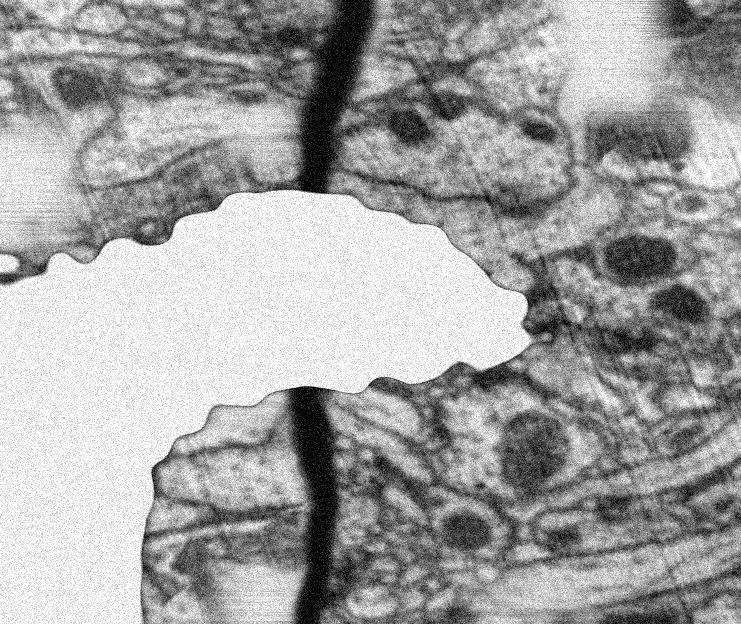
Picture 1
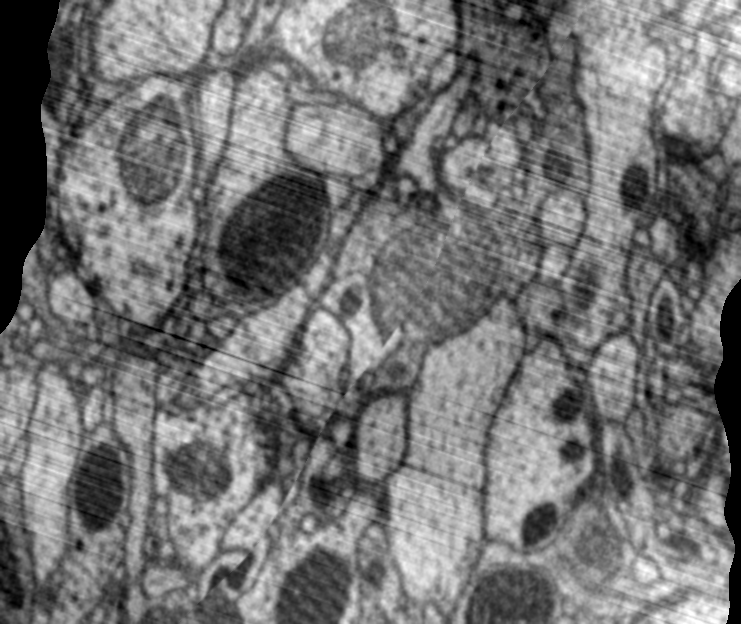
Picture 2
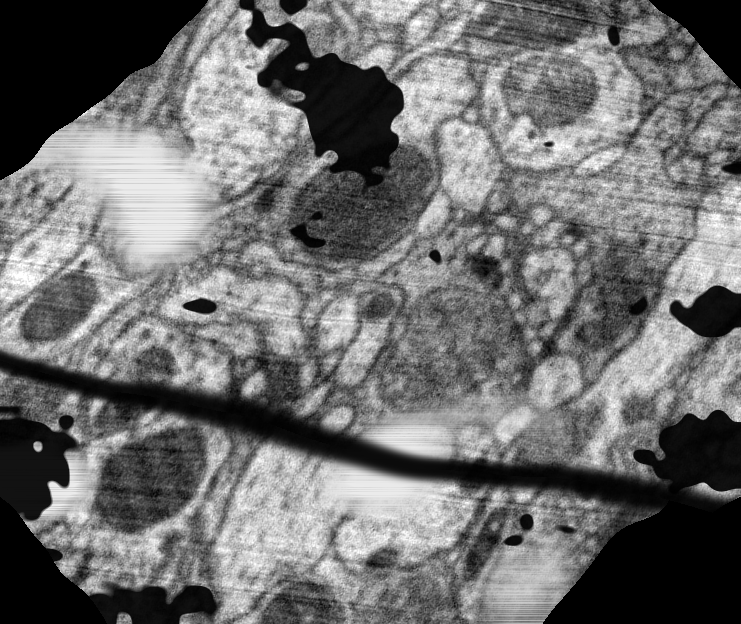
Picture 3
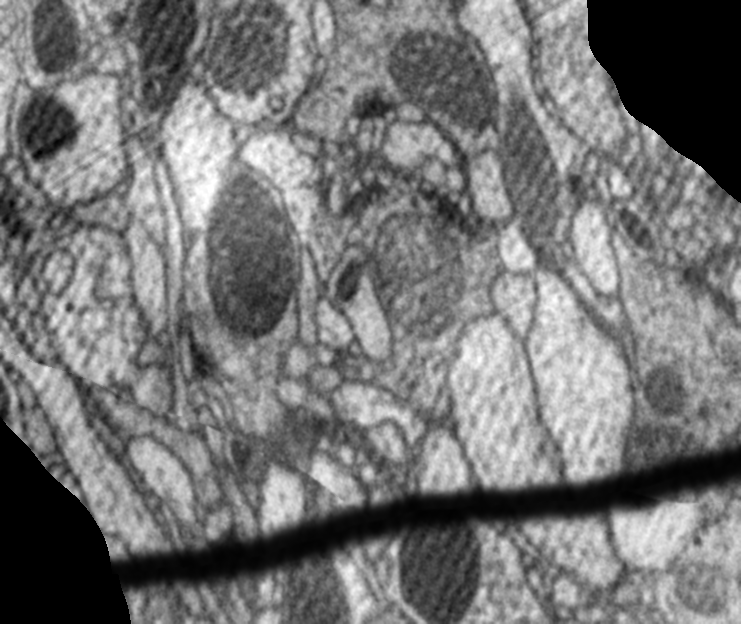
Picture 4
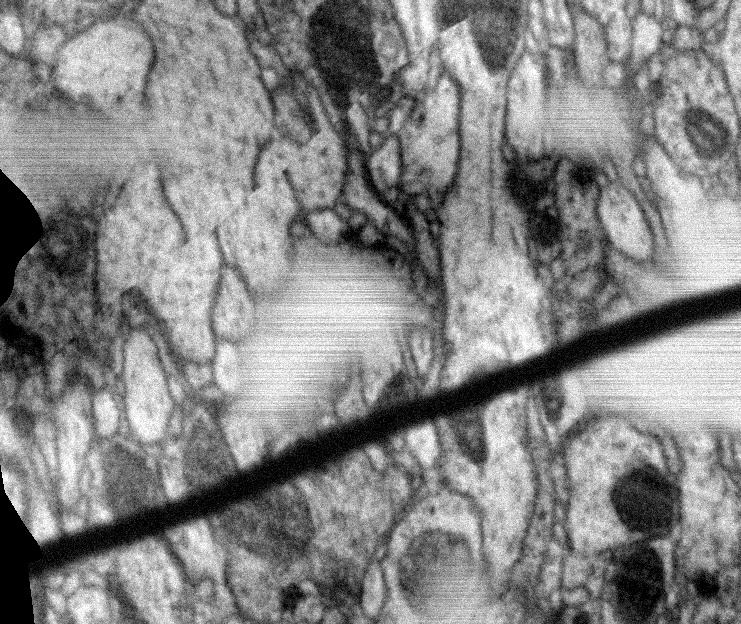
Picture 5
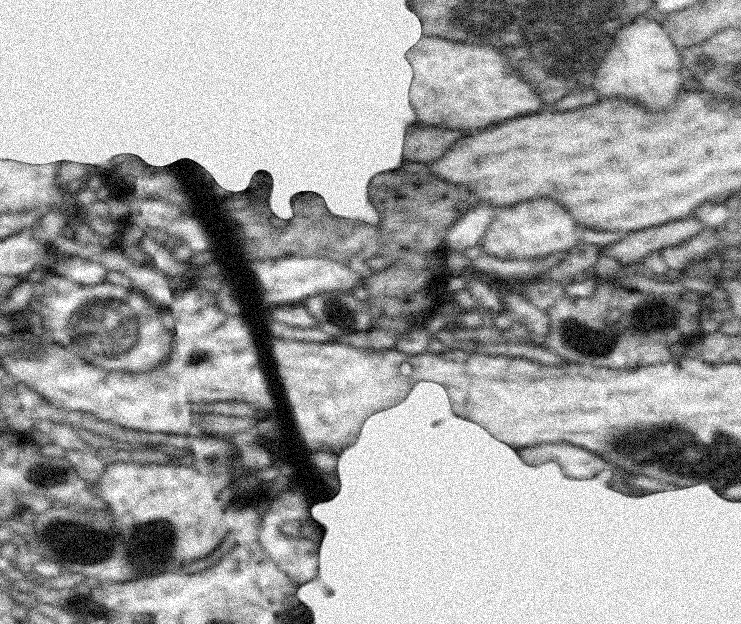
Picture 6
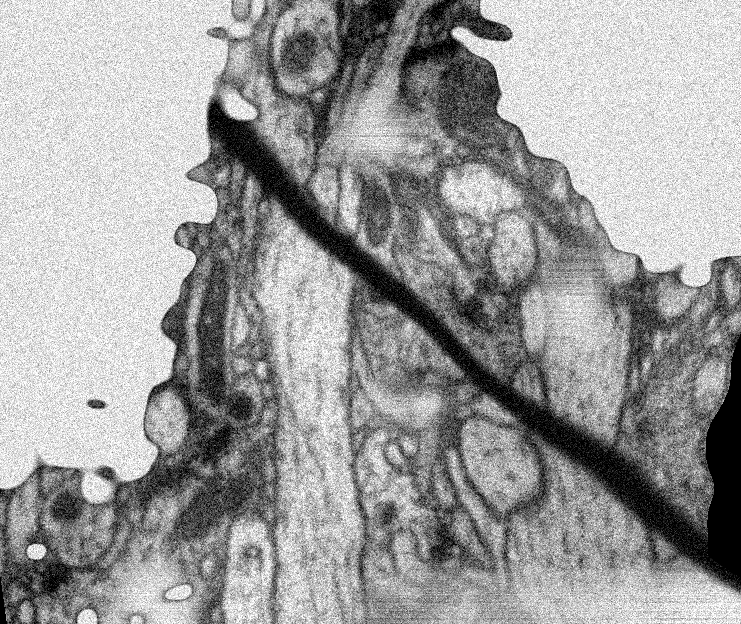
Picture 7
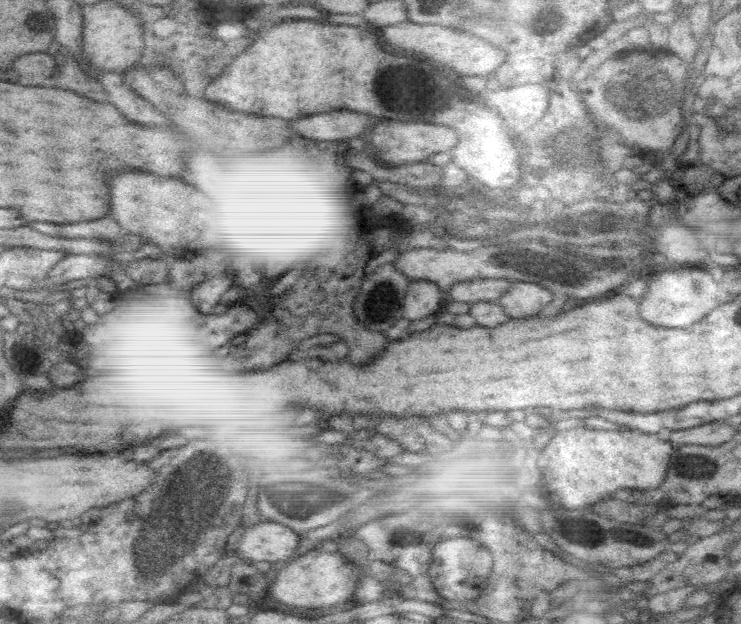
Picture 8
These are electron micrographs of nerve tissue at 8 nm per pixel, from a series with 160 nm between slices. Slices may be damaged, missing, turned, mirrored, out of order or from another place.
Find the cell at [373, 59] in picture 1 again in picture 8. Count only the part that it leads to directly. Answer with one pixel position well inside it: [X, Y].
[468, 55]

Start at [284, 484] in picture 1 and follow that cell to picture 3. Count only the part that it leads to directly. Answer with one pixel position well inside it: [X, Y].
[339, 204]

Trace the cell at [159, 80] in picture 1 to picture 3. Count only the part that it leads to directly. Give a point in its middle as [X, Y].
[706, 405]

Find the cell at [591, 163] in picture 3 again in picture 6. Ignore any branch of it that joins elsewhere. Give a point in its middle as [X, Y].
[88, 273]

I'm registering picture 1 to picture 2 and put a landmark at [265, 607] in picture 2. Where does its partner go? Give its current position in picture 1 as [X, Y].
[692, 357]

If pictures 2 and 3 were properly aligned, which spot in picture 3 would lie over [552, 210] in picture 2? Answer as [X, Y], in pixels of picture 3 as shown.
[559, 363]

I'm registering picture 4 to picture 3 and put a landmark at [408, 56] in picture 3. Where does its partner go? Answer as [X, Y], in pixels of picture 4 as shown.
[144, 163]

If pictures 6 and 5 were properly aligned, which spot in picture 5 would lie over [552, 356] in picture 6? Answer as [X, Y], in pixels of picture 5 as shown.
[419, 111]

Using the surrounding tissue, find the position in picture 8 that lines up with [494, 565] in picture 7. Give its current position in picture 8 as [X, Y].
[85, 246]

